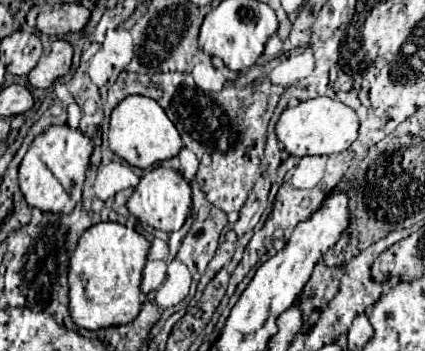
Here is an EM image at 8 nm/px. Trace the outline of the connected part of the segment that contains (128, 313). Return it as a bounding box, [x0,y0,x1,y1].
[68,222,150,330]

